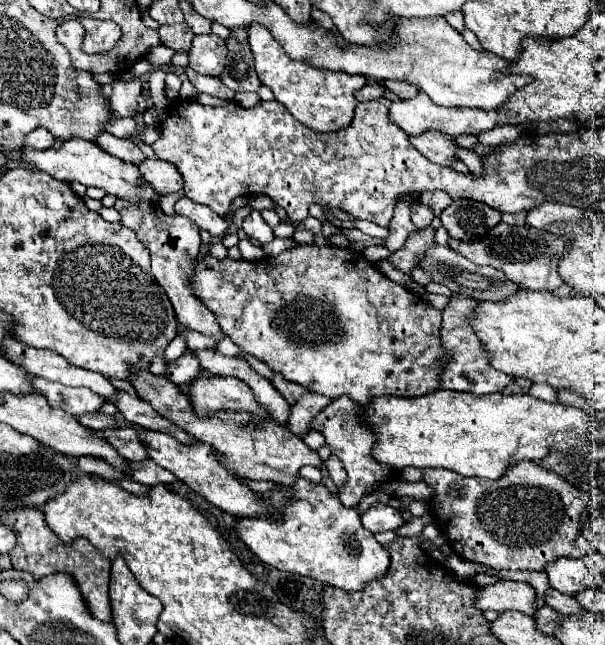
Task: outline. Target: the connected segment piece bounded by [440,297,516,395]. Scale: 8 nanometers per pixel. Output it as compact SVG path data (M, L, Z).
M452 297L450 303L446 305L446 309L442 311L442 329L440 329L440 337L442 337L442 345L448 353L452 353L452 359L448 361L444 373L440 375L440 389L452 389L452 391L466 391L466 393L474 393L474 395L488 395L488 393L496 393L502 391L506 385L510 385L516 377L508 375L508 373L500 373L498 369L492 369L492 363L488 361L488 351L484 349L484 345L480 345L480 339L476 337L472 325L470 325L470 317L476 311L478 301L472 297Z

